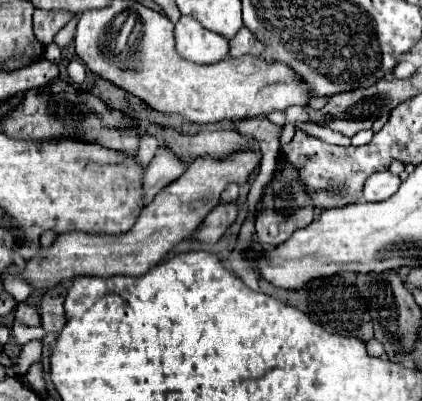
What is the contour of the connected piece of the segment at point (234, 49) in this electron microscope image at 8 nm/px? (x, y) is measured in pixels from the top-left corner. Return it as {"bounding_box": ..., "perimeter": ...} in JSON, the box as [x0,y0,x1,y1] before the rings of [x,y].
{"bounding_box":[230,27,264,57],"perimeter":[[[242,27],[232,39],[230,39],[230,57],[240,55],[262,55],[264,45],[250,33],[250,29]]]}

